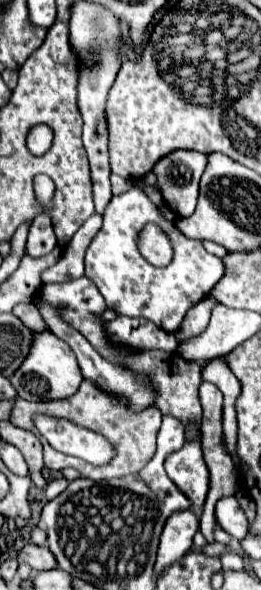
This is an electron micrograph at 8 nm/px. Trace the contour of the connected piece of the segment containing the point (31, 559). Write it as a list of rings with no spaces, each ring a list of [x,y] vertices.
[[[32,543],[24,545],[18,551],[18,561],[28,563],[34,571],[44,571],[44,569],[56,567],[56,561],[54,561],[54,555],[50,553],[50,549],[40,547],[40,545],[32,545]]]

